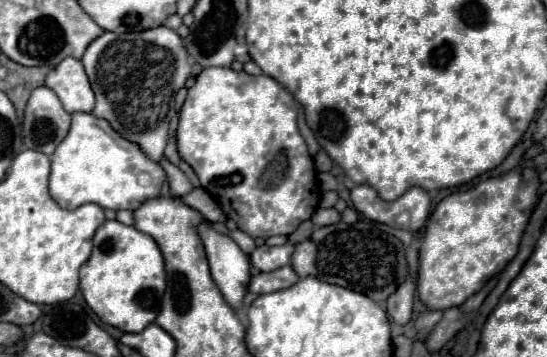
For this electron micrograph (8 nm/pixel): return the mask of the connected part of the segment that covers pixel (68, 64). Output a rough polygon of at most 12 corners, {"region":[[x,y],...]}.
{"region":[[79,59],[47,73],[67,113],[93,111],[95,95]]}

